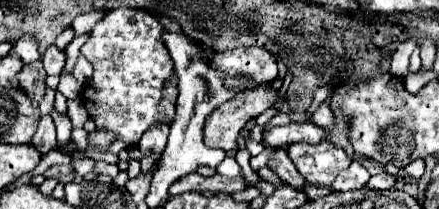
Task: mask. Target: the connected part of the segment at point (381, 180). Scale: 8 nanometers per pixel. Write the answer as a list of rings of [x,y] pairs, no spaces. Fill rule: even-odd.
[[[382,172],[382,174],[376,174],[376,176],[372,176],[368,182],[366,182],[366,186],[370,186],[370,188],[376,188],[376,190],[390,190],[390,188],[394,188],[394,184],[396,184],[396,178],[394,176],[390,176],[388,172]]]

